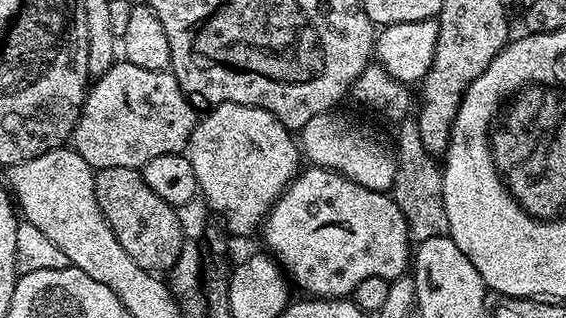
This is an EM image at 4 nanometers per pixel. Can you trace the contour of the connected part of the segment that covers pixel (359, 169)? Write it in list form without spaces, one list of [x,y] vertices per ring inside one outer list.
[[[337,113],[320,114],[303,124],[299,131],[299,149],[302,155],[312,165],[334,170],[355,184],[363,184],[363,188],[392,191],[398,164],[394,147],[390,143],[388,146],[371,127],[364,126],[359,119]]]

